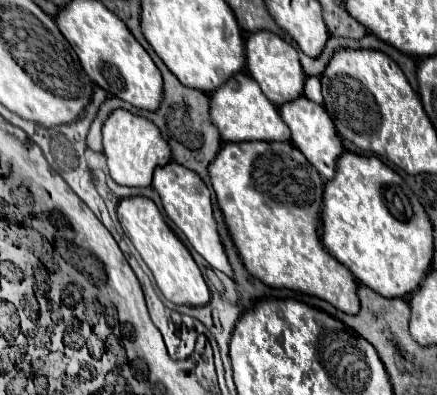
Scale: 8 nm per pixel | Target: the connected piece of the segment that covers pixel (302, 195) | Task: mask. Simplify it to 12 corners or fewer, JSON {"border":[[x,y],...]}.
{"border":[[229,142],[209,178],[251,276],[359,310],[325,250],[323,180],[289,142]]}

